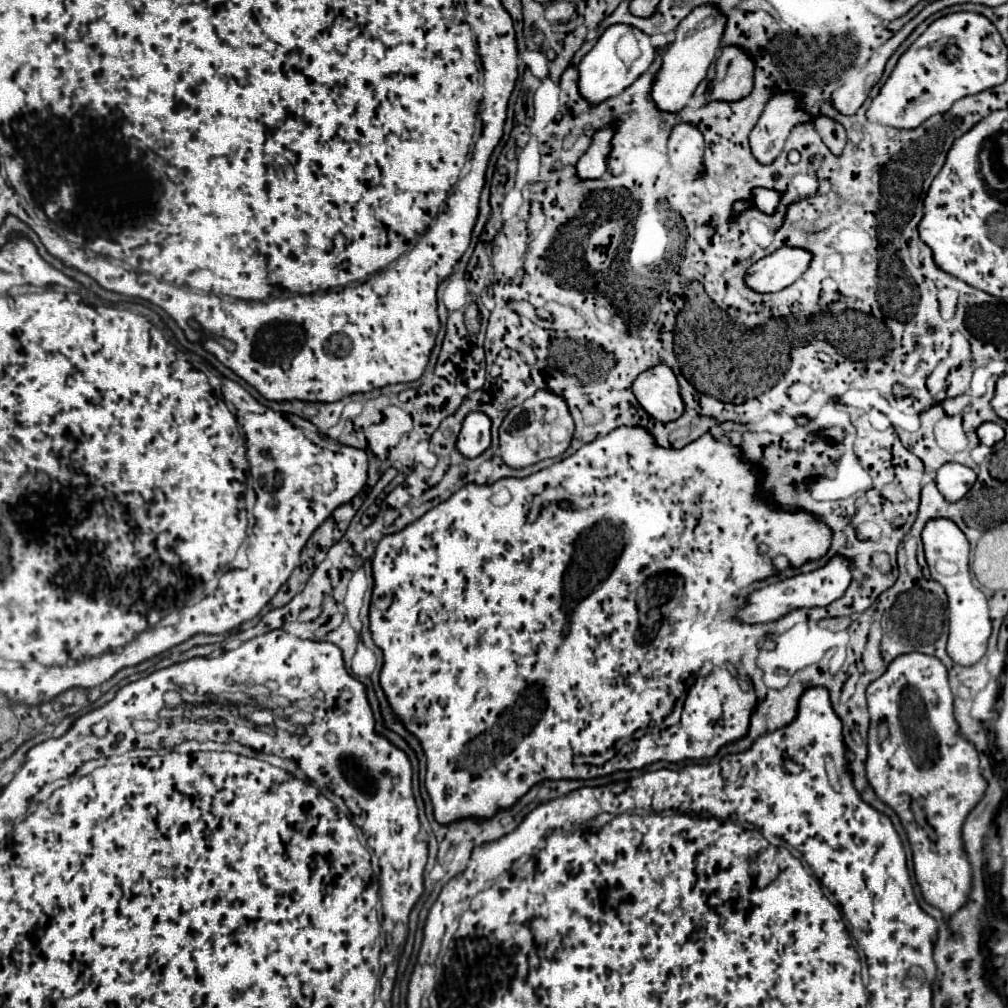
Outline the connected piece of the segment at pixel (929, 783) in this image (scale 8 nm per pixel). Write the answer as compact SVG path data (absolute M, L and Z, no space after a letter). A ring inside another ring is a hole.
M902 653L884 675L868 685L866 699L870 711L868 783L876 797L894 809L908 833L924 901L952 915L966 903L972 883L960 829L968 811L982 799L986 781L980 775L974 745L956 733L946 667L932 655ZM924 825L932 829L929 837Z

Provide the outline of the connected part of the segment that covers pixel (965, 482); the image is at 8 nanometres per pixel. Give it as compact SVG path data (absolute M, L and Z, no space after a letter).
M944 463L936 471L936 487L948 501L958 501L976 481L976 473L960 463Z

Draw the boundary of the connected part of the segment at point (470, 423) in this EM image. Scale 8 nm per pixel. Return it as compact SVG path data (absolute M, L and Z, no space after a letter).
M482 411L470 413L464 419L462 431L456 441L458 451L468 459L482 455L490 447L490 425L492 425L492 421L486 413L482 413Z

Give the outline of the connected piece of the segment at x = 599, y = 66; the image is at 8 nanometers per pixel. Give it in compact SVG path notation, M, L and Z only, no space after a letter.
M612 25L612 27L608 27L608 29L602 33L602 37L598 39L598 43L592 47L592 51L586 53L584 59L582 59L580 65L578 65L578 71L580 71L580 83L578 83L580 93L582 93L582 97L586 97L592 105L598 105L600 101L604 101L604 99L608 99L608 97L618 95L620 91L624 91L630 83L634 83L634 79L638 79L638 77L648 69L648 67L636 67L636 65L634 65L634 67L624 67L622 63L618 63L620 59L616 57L614 47L616 47L618 39L620 39L628 29L630 29L630 25Z

